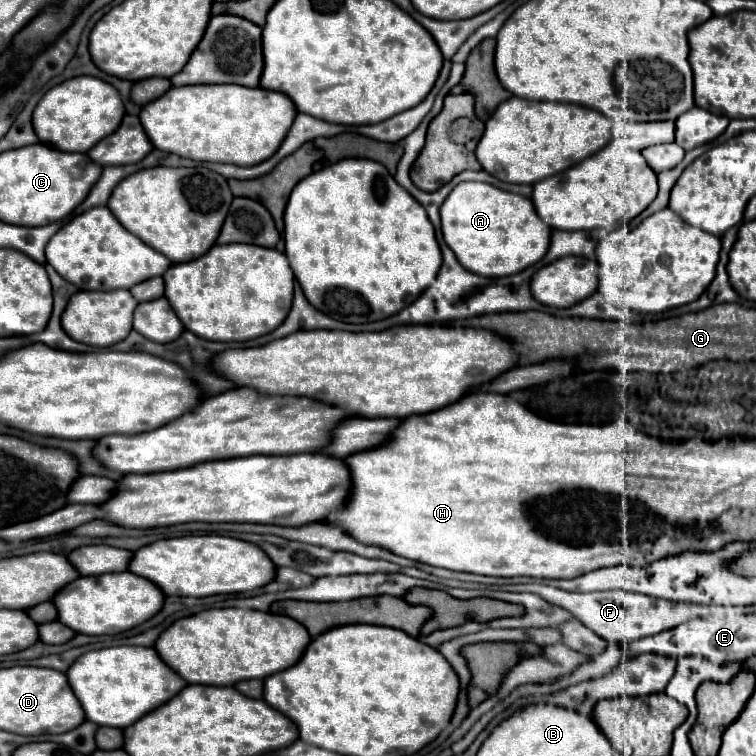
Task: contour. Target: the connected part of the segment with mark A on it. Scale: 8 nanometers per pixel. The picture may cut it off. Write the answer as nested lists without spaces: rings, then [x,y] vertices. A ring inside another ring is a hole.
[[[460,183],[454,187],[454,191],[446,197],[442,209],[442,235],[446,245],[454,251],[462,267],[470,269],[472,273],[478,273],[482,277],[508,277],[514,273],[524,271],[526,267],[538,263],[550,245],[552,229],[538,217],[532,201],[528,197],[502,191],[490,183]]]

